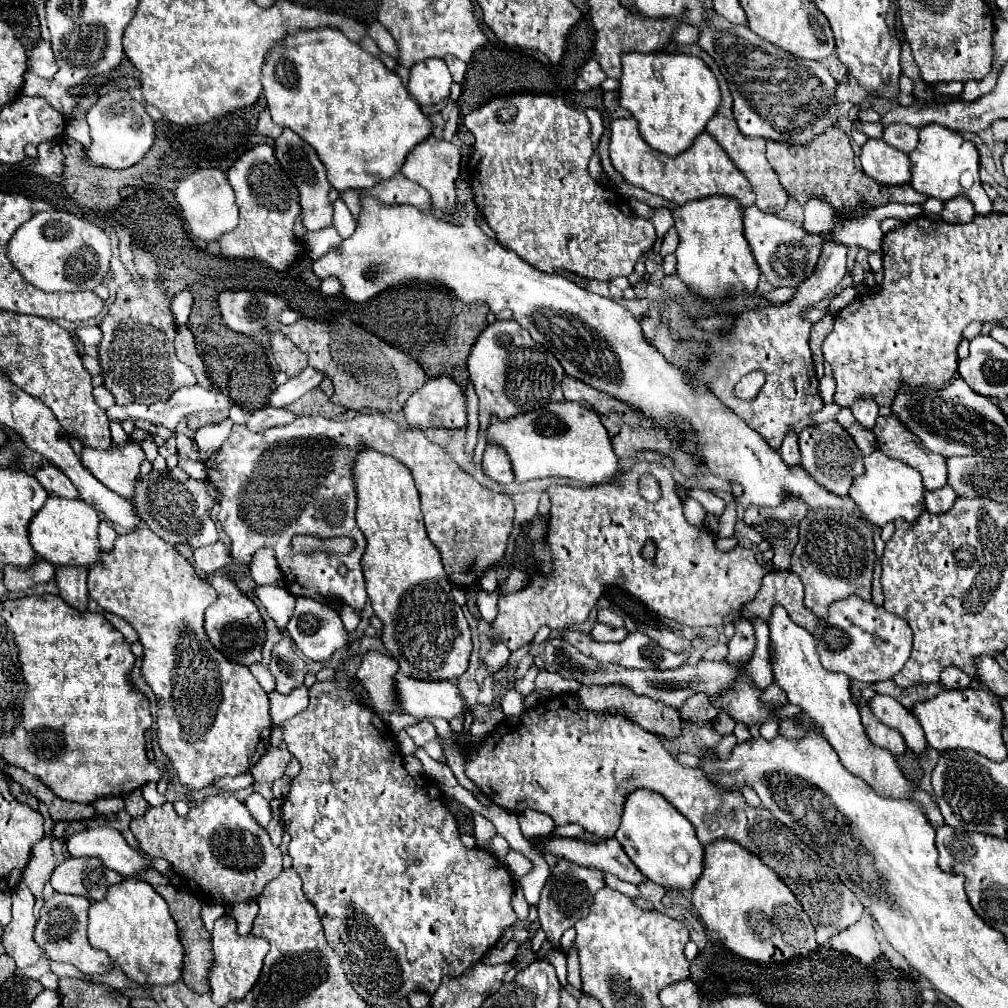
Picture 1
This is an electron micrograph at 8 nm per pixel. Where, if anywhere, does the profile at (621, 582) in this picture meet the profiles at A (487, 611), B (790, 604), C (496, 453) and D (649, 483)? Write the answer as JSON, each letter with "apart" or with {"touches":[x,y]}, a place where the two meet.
{"A":{"touches":[497,609]},"B":{"touches":[757,591]},"C":"apart","D":{"touches":[658,485]}}

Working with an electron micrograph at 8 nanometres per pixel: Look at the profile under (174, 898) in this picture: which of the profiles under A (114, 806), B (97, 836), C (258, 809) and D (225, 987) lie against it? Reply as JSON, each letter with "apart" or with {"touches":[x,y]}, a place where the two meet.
{"A":"apart","B":{"touches":[145,871]},"C":"apart","D":{"touches":[211,964]}}

